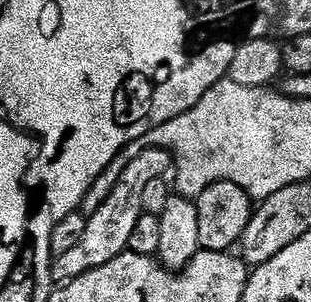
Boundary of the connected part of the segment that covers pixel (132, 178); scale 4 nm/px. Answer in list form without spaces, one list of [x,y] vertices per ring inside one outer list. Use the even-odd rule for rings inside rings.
[[[159,147],[150,148],[142,152],[125,169],[118,181],[113,193],[108,200],[101,204],[93,215],[87,220],[85,233],[81,233],[81,241],[69,253],[55,255],[51,265],[51,278],[56,284],[66,285],[72,283],[77,277],[89,273],[98,267],[104,267],[109,261],[113,261],[118,255],[123,254],[129,245],[129,236],[133,234],[133,228],[137,221],[145,214],[143,198],[151,187],[154,179],[159,179],[163,174],[170,172],[173,167],[173,156],[169,151],[162,151]]]

